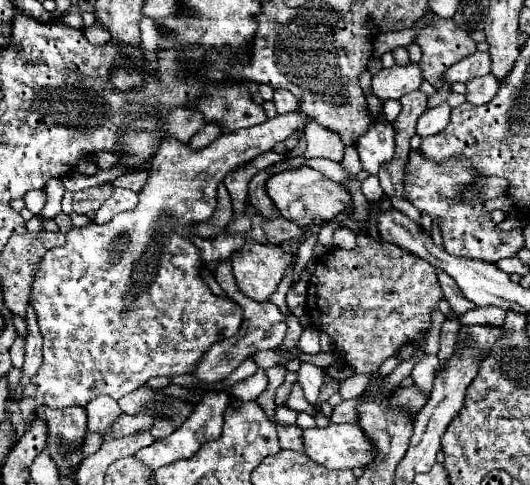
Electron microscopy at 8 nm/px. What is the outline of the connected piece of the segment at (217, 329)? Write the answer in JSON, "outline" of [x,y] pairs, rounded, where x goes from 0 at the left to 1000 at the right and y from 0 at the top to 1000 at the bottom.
{"outline":[[[566,233],[521,237],[483,262],[423,274],[381,311],[362,311],[317,278],[287,332],[272,390],[260,398],[257,431],[223,439],[196,464],[140,468],[125,480],[125,505],[87,518],[57,592],[57,629],[72,649],[72,674],[83,695],[83,744],[38,827],[49,868],[79,831],[128,839],[166,835],[185,814],[226,823],[283,777],[358,769],[400,707],[438,695],[453,678],[457,637],[434,612],[408,612],[377,575],[381,542],[374,513],[347,493],[347,480],[362,460],[389,456],[404,439],[408,386],[430,353],[457,344],[483,320],[509,311],[525,291],[555,278],[555,270],[574,266],[577,245]]]}

